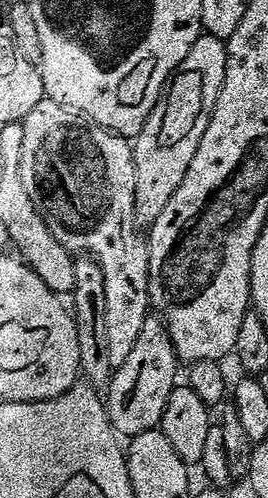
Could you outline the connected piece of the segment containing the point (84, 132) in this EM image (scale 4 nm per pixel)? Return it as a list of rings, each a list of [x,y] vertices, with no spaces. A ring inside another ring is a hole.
[[[46,98],[24,120],[21,183],[61,247],[77,256],[90,254],[99,268],[103,268],[107,286],[107,356],[115,368],[127,364],[127,356],[131,356],[135,340],[139,340],[139,332],[143,332],[143,324],[151,317],[149,244],[137,221],[136,167],[133,146],[126,139],[97,126],[75,110],[55,104],[55,100]]]

